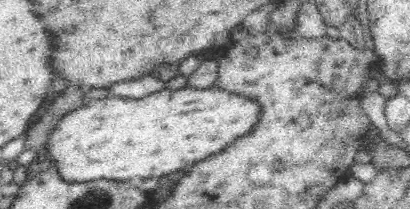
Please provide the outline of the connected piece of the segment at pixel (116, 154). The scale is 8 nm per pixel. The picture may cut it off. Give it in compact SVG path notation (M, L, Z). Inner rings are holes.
M216 88L178 90L162 89L141 99L127 99L107 96L93 99L88 104L64 115L51 130L43 144L48 155L47 163L58 166L58 174L68 182L88 182L88 180L135 181L142 178L160 178L170 172L182 170L182 166L192 166L196 160L204 160L236 138L246 136L260 118L260 106L254 100L236 96Z

